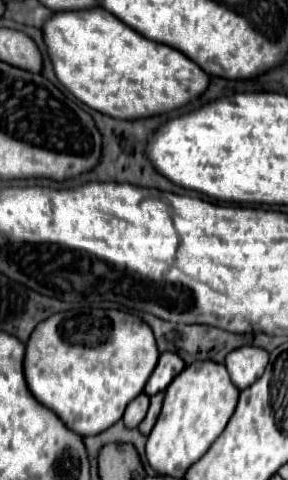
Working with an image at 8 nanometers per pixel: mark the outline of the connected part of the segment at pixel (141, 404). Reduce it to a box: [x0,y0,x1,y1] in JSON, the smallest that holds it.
[123,393,149,427]

